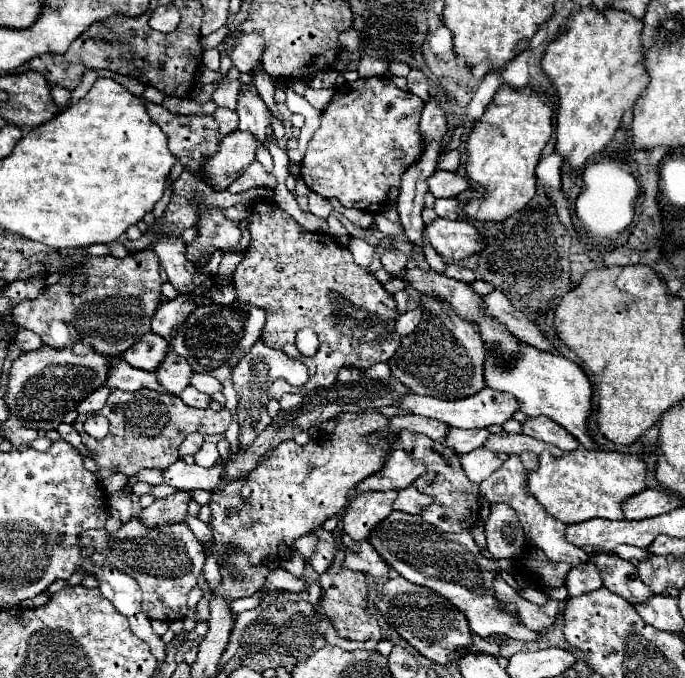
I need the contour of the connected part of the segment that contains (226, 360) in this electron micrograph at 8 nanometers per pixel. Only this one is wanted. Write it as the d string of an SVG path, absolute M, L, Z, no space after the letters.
M215 302L199 304L183 324L179 336L173 340L173 350L179 356L185 356L185 360L195 372L213 374L217 380L221 380L226 398L225 407L233 414L237 414L239 399L233 390L231 370L237 364L237 360L241 360L251 350L253 342L259 340L263 324L265 324L265 312L257 306L247 306L241 302L233 302L229 306Z

